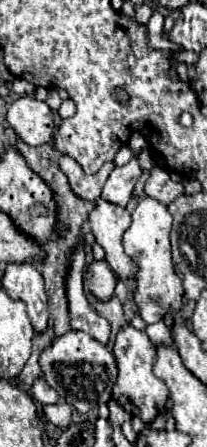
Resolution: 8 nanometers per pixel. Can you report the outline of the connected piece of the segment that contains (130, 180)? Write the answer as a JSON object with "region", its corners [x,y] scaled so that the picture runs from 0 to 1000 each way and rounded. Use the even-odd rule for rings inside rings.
{"region":[[[628,356],[599,374],[560,374],[502,414],[493,445],[560,454],[580,463],[618,463],[676,387],[686,387],[686,378],[676,378],[657,356]]]}

